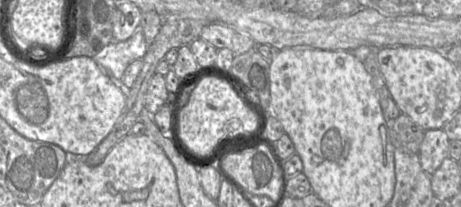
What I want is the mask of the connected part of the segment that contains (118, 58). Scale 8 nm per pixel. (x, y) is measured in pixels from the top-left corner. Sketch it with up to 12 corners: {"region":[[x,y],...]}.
{"region":[[139,29],[113,41],[92,58],[121,80],[148,47]]}

